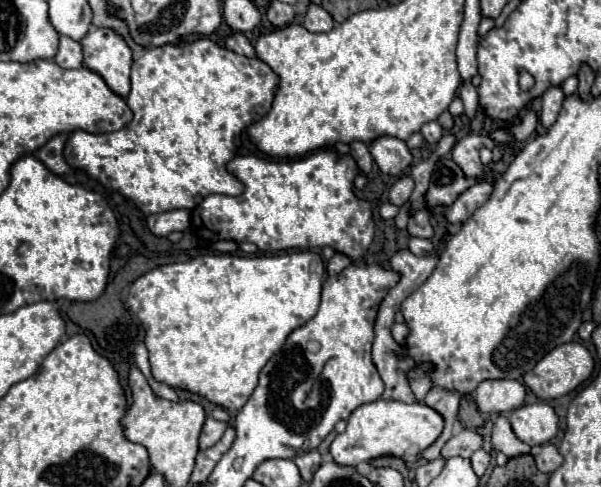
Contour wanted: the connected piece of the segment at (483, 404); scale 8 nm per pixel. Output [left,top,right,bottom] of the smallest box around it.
[476,380,526,414]

